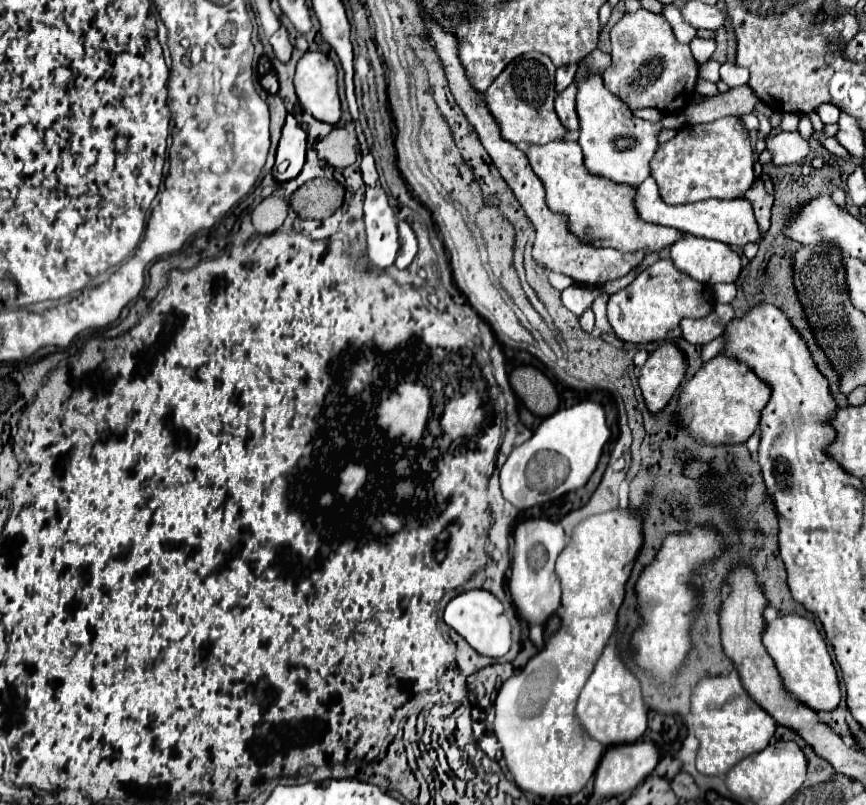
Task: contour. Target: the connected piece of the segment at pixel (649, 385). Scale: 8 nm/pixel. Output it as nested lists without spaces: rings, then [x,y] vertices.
[[[665,342],[655,352],[651,352],[639,372],[639,388],[651,414],[663,412],[677,386],[685,378],[685,370],[685,358],[673,342]]]

